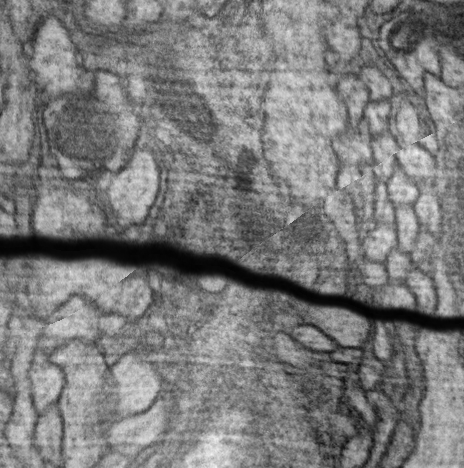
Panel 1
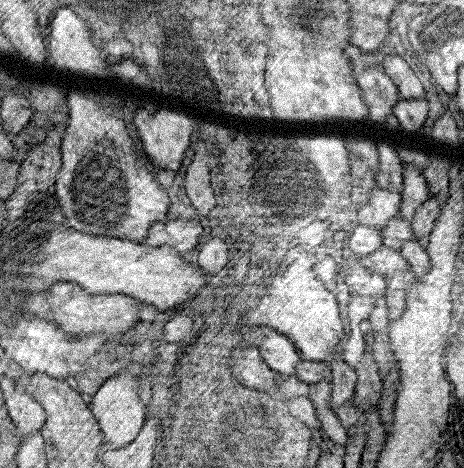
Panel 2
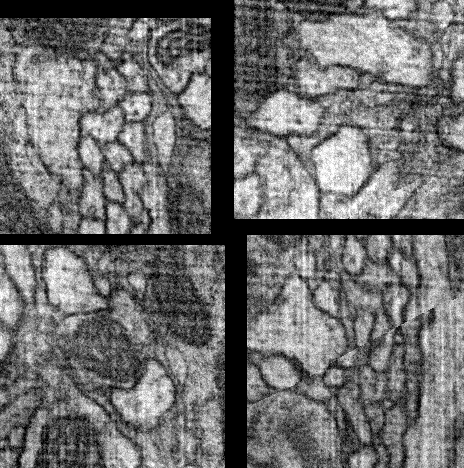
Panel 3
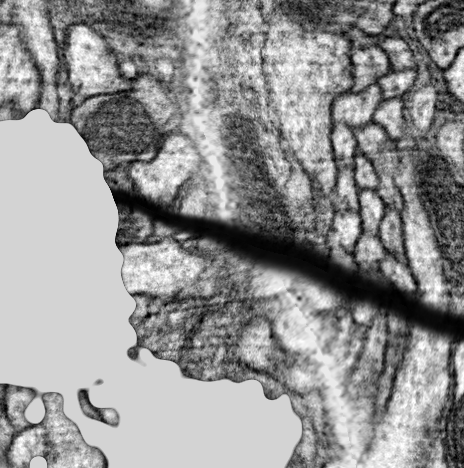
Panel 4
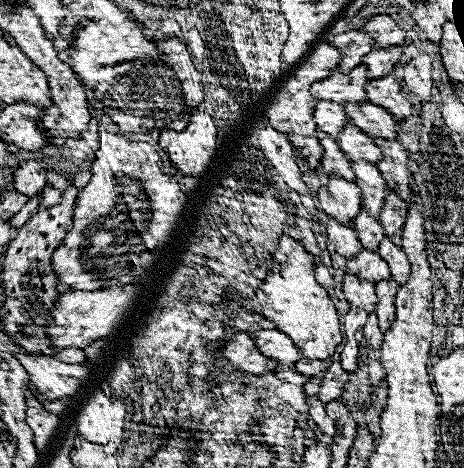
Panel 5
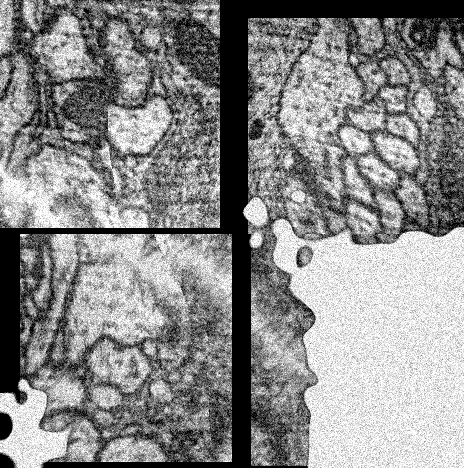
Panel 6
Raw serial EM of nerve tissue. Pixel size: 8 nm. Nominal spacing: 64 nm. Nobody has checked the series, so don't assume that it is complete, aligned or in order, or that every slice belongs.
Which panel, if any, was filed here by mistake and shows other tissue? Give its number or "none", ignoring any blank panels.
none

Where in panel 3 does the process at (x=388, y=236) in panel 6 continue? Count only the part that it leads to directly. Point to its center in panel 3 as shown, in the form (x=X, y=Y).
(x=379, y=243)

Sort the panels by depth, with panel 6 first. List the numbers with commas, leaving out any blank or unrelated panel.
6, 1, 5, 2, 4, 3

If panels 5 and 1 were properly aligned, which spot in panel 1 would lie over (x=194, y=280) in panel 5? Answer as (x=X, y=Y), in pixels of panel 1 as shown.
(x=241, y=297)

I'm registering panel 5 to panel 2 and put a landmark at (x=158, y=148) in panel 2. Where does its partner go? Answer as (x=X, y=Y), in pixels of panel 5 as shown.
(x=187, y=156)

